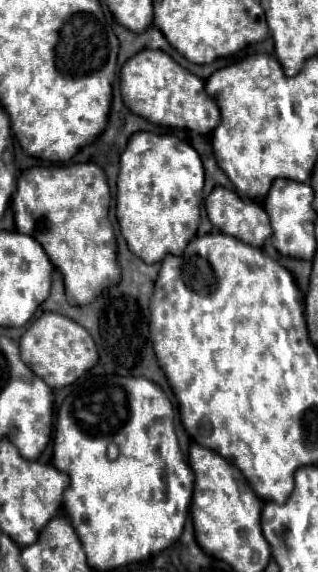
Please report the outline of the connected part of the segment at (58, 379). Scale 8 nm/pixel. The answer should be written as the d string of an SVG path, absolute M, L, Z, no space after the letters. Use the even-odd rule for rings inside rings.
M43 313L35 323L31 323L31 327L23 333L19 341L19 349L25 365L29 365L33 373L41 377L51 389L61 389L65 385L75 383L99 359L95 341L89 331L59 313Z

